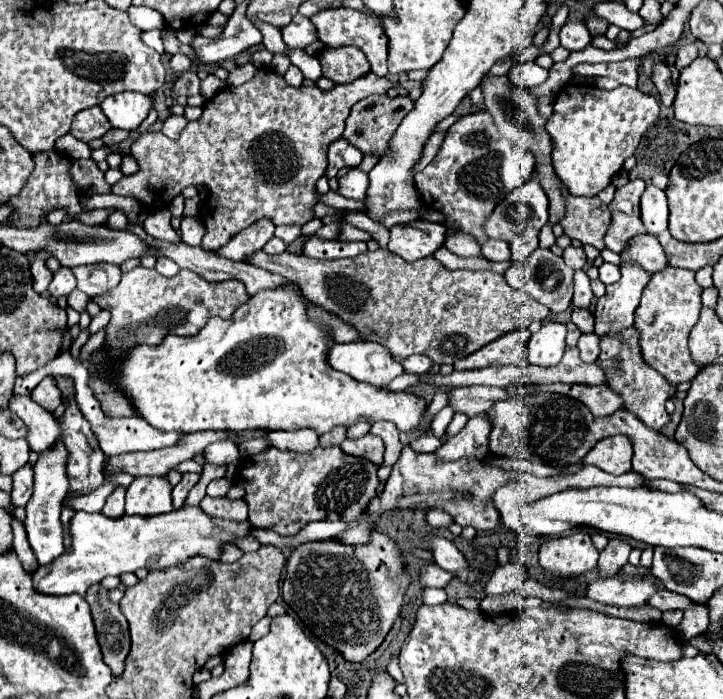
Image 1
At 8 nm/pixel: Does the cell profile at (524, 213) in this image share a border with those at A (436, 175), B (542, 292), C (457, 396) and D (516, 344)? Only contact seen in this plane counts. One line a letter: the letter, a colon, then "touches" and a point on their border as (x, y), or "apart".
A: touches (497, 204)
B: touches (528, 257)
C: apart
D: apart

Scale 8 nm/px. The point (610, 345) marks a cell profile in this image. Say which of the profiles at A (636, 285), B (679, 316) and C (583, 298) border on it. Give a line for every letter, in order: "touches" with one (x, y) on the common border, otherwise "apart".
A: touches (616, 332)
B: touches (643, 358)
C: apart

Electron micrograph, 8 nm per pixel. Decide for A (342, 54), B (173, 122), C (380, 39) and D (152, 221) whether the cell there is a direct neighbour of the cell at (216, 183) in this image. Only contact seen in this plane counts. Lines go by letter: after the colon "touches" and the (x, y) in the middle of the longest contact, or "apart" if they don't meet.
A: touches (354, 79)
B: touches (172, 137)
C: touches (377, 74)
D: touches (158, 209)

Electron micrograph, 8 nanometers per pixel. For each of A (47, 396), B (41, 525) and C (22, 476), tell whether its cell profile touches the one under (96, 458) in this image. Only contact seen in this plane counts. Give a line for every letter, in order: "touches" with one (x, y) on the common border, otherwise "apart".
A: touches (59, 388)
B: touches (67, 463)
C: apart

